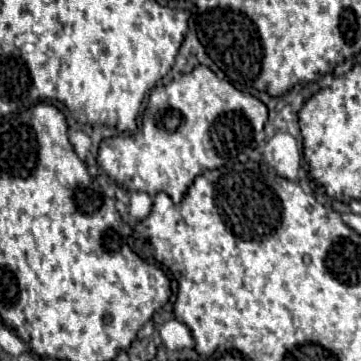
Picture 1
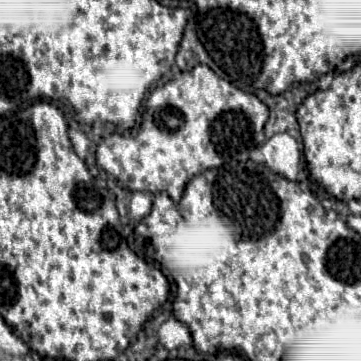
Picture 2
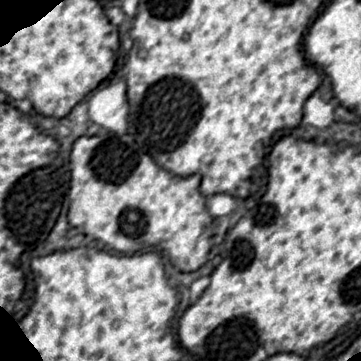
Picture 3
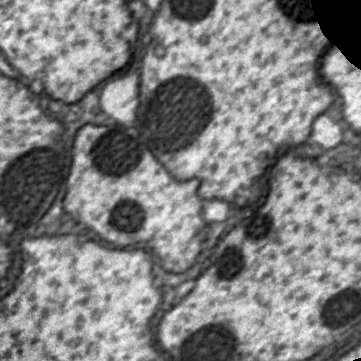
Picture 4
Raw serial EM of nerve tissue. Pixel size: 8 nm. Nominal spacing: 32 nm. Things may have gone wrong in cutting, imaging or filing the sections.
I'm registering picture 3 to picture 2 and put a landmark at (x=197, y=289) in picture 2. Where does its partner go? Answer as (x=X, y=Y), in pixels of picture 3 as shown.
(x=267, y=112)

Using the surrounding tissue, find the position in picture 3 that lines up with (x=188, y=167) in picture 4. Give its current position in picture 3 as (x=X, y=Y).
(x=186, y=167)

